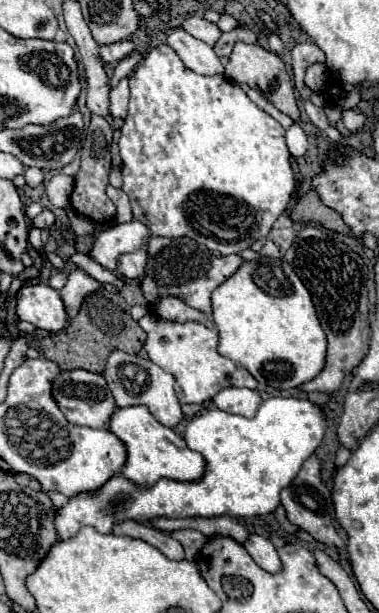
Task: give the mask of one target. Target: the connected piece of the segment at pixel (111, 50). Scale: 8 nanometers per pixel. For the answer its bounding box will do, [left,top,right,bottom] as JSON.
[99,40,135,64]

